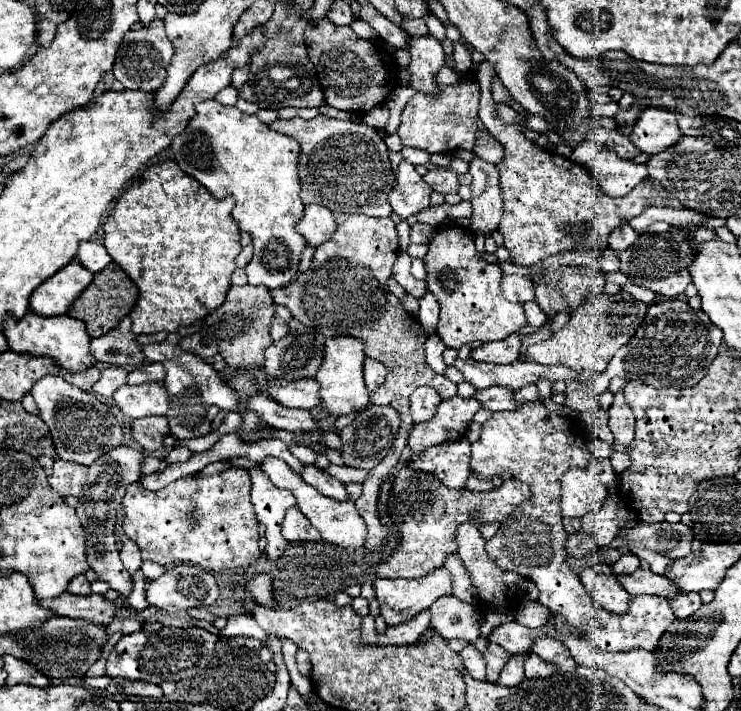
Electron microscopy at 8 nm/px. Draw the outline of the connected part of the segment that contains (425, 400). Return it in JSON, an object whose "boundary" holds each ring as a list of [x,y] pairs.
{"boundary":[[[420,386],[418,390],[414,390],[414,394],[410,396],[410,410],[414,422],[430,420],[436,414],[440,402],[442,398],[430,386]]]}

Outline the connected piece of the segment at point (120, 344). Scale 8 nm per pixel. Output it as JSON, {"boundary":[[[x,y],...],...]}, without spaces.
{"boundary":[[[130,316],[122,318],[118,328],[110,330],[108,334],[94,338],[90,342],[90,350],[98,362],[106,362],[112,366],[140,366],[144,364],[142,346],[136,342],[136,336],[130,330],[132,320]]]}

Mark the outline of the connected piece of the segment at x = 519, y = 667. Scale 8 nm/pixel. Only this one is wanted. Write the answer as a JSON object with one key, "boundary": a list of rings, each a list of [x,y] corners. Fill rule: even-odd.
{"boundary":[[[514,654],[510,656],[508,664],[504,666],[502,674],[500,674],[500,684],[504,686],[518,686],[526,676],[524,676],[524,660],[528,658],[528,654]]]}

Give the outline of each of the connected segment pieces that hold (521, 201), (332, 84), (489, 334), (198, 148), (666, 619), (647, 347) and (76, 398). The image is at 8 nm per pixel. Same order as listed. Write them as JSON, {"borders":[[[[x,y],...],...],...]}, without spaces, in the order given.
{"borders":[[[[490,62],[480,64],[476,74],[482,90],[478,116],[486,130],[502,142],[504,148],[504,158],[496,166],[500,172],[500,192],[504,204],[498,230],[504,236],[504,246],[510,250],[514,264],[534,266],[542,258],[564,250],[602,250],[608,246],[608,236],[616,226],[632,220],[648,206],[664,206],[664,202],[656,198],[656,188],[648,184],[638,184],[624,198],[606,196],[596,186],[596,178],[584,166],[530,142],[518,124],[502,122],[496,116],[490,94],[494,74],[496,70]]],[[[328,18],[310,20],[306,24],[304,44],[308,46],[308,58],[316,68],[326,104],[332,108],[366,112],[390,96],[396,76],[388,68],[382,50],[374,42],[358,38],[350,26],[336,26]]],[[[460,226],[440,228],[428,244],[426,284],[440,304],[440,322],[436,334],[448,348],[460,348],[472,342],[504,340],[528,324],[522,304],[508,302],[500,292],[502,270],[498,264],[484,262],[476,248],[474,236]]],[[[206,100],[196,104],[196,114],[186,130],[174,136],[172,152],[178,166],[216,198],[228,194],[236,198],[232,218],[254,242],[254,258],[246,266],[248,284],[266,286],[270,290],[290,284],[298,272],[300,254],[306,248],[304,238],[294,230],[294,222],[302,218],[304,210],[296,166],[298,142],[272,132],[256,116],[244,114],[236,106]]],[[[540,402],[524,404],[512,412],[496,412],[488,422],[484,422],[480,440],[472,443],[472,474],[483,480],[492,480],[508,470],[516,480],[528,484],[532,492],[532,498],[522,502],[486,542],[486,552],[502,570],[530,578],[538,586],[538,602],[552,612],[564,614],[568,624],[588,634],[600,650],[622,652],[642,648],[654,652],[654,646],[658,646],[658,638],[664,634],[666,626],[676,620],[668,600],[662,596],[632,596],[630,614],[606,614],[590,602],[582,582],[564,562],[564,544],[568,534],[562,526],[560,514],[560,478],[570,468],[586,468],[590,458],[590,450],[572,422],[550,412]]],[[[702,310],[690,314],[690,320],[686,322],[680,318],[662,318],[662,314],[652,316],[648,312],[636,336],[614,354],[606,372],[584,382],[596,394],[602,394],[614,376],[642,380],[654,388],[692,388],[696,386],[696,382],[700,382],[700,376],[706,374],[712,358],[720,350],[720,342],[722,332],[710,322],[710,318]]],[[[44,376],[40,378],[32,392],[30,392],[40,408],[40,418],[46,422],[52,434],[54,450],[58,458],[70,460],[76,464],[90,466],[98,456],[102,456],[106,450],[112,450],[114,446],[120,446],[124,440],[124,428],[112,416],[112,430],[110,430],[110,408],[94,398],[94,394],[86,394],[82,390],[76,390],[76,386],[70,386],[64,378],[58,376]]]]}

